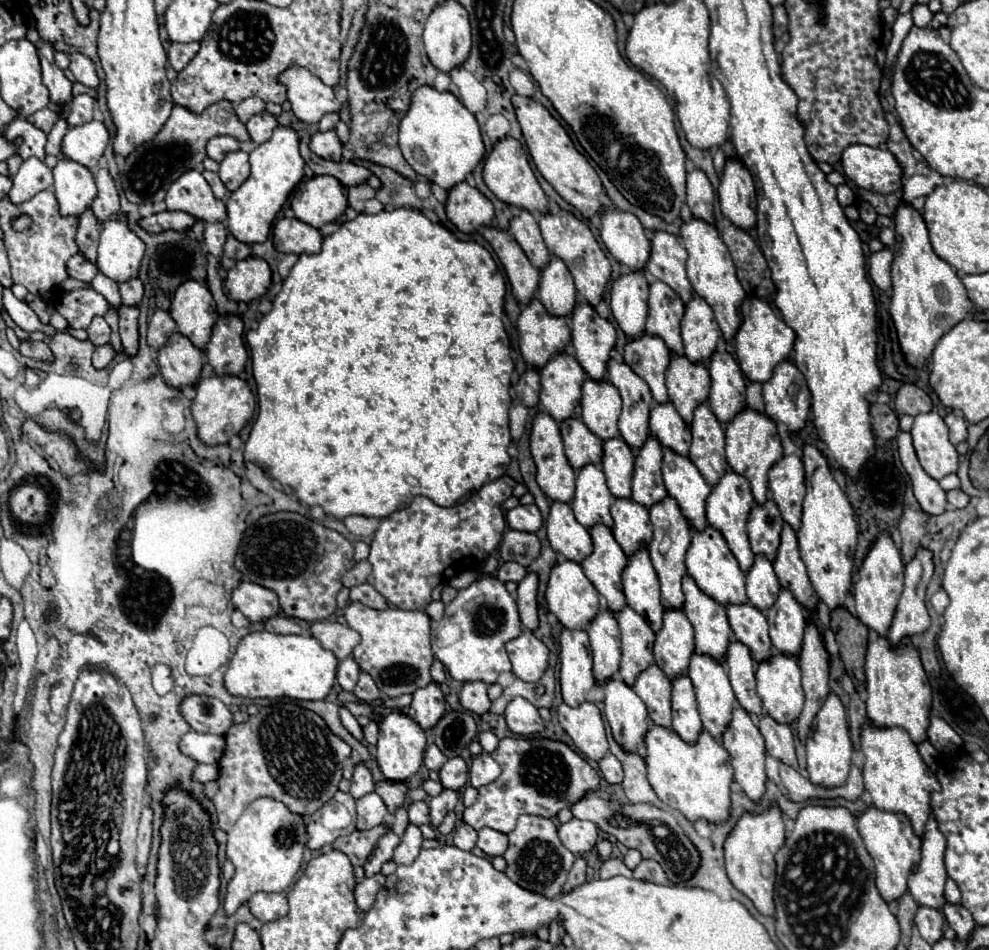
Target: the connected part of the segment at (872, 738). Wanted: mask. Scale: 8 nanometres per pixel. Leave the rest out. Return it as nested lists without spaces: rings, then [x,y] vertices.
[[[866,722],[860,732],[860,750],[864,754],[864,788],[872,796],[872,804],[886,812],[902,812],[910,818],[918,836],[924,834],[924,824],[930,816],[930,792],[940,790],[936,776],[930,772],[916,744],[904,728],[880,728]]]

